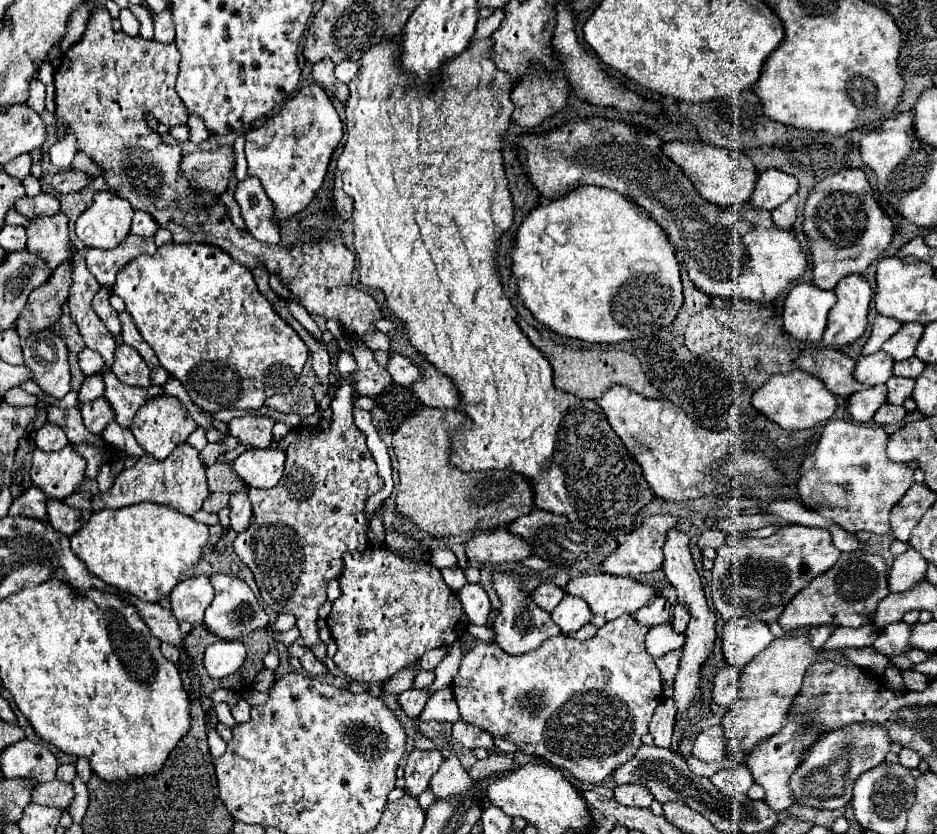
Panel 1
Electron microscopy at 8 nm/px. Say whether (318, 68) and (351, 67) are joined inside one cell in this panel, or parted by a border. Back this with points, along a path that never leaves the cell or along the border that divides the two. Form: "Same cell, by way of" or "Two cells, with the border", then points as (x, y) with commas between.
Two cells, with the border (336, 64), (334, 70), (335, 77), (337, 77), (339, 81), (348, 84)

